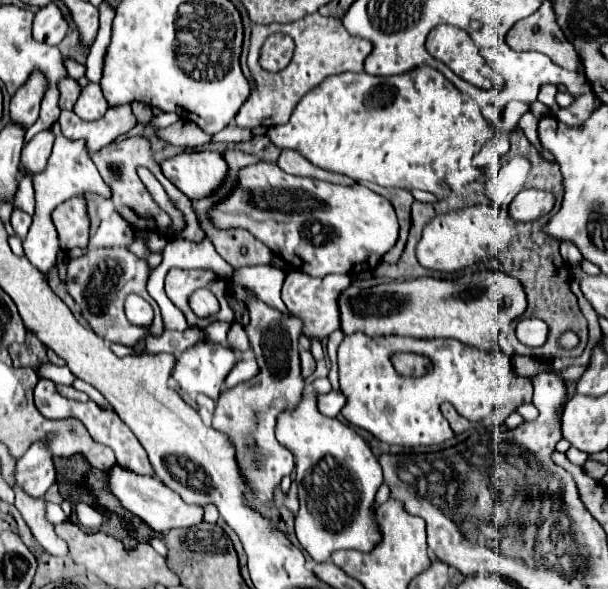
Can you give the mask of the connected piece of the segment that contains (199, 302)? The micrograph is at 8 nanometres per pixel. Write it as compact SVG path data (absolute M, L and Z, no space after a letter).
M195 290L189 298L189 306L199 318L207 318L219 312L219 302L209 290Z

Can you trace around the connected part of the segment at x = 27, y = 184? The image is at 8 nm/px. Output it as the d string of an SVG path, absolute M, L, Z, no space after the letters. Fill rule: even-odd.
M23 172L23 174L21 174L19 190L17 190L17 200L13 200L13 204L9 204L9 210L11 210L11 206L15 206L15 202L17 202L17 208L23 208L25 212L33 214L33 208L35 208L33 174L29 174L29 172Z

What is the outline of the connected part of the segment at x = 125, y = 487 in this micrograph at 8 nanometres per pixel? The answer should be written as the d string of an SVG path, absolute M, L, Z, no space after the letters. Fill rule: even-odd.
M115 464L107 472L107 490L121 502L121 506L133 516L141 518L153 532L165 534L171 528L189 528L191 524L199 524L203 518L201 506L191 506L181 500L177 492L173 492L167 484L163 484L157 476L143 476L133 472L127 466Z

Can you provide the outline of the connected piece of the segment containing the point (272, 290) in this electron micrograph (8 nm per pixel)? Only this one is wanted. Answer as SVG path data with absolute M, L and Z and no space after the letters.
M243 266L233 272L233 280L237 284L241 284L243 288L251 288L259 296L259 300L289 316L291 312L283 306L283 300L281 300L283 278L285 278L285 272L273 266Z

